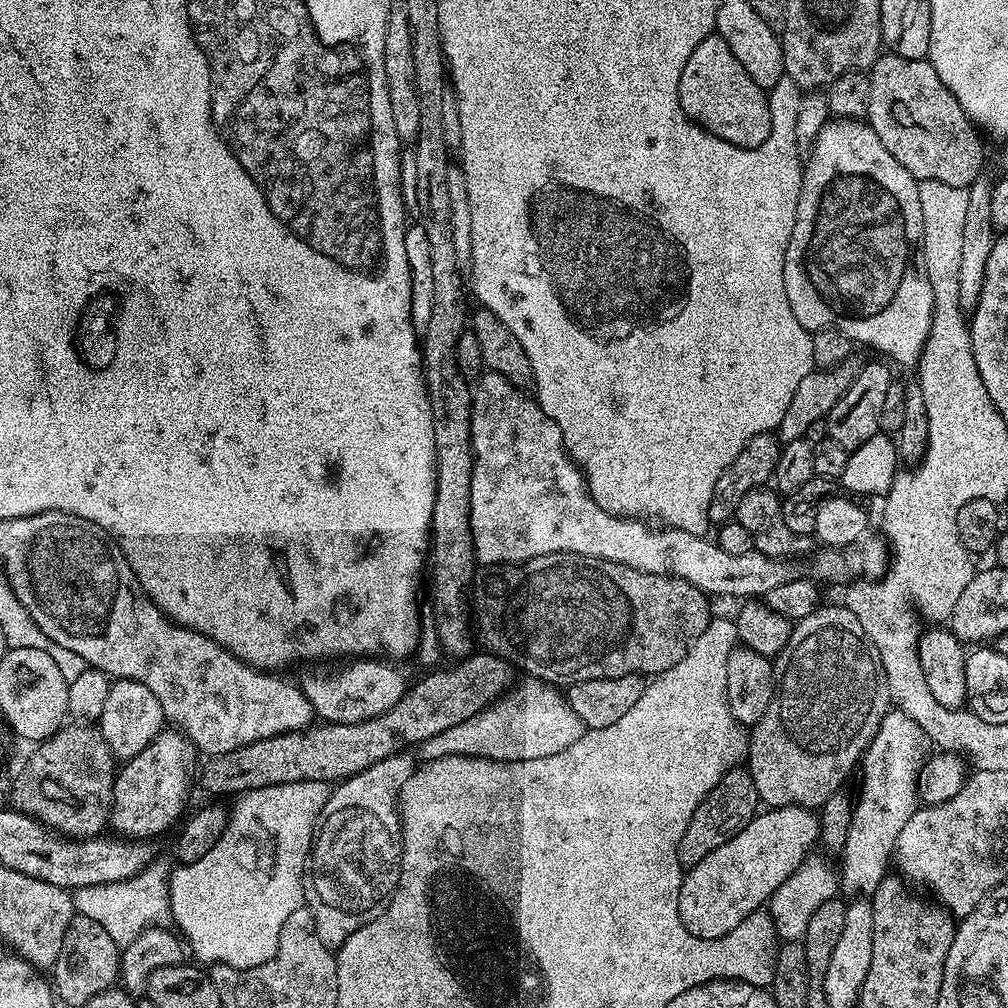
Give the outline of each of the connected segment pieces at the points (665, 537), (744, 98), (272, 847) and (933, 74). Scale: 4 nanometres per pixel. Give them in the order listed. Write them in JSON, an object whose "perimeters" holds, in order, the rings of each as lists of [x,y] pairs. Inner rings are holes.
{"perimeters":[[[[485,371],[480,379],[475,381],[472,389],[472,477],[470,478],[470,526],[472,527],[472,541],[474,542],[474,550],[476,551],[476,559],[481,565],[496,564],[492,566],[507,566],[510,564],[521,564],[523,560],[530,558],[538,558],[546,554],[554,554],[555,552],[572,552],[576,556],[589,556],[590,558],[598,558],[599,560],[609,560],[610,562],[618,562],[622,566],[630,566],[634,570],[642,570],[650,574],[658,574],[659,576],[676,576],[680,580],[690,582],[694,586],[698,586],[698,590],[702,590],[709,597],[715,596],[744,596],[740,598],[764,598],[770,590],[774,590],[774,586],[782,586],[782,582],[790,582],[797,579],[798,572],[788,568],[787,563],[777,562],[768,556],[763,556],[755,550],[746,554],[726,554],[726,550],[722,550],[715,539],[708,538],[703,540],[703,535],[687,532],[681,528],[669,528],[667,526],[656,526],[660,528],[651,528],[651,523],[645,522],[640,518],[629,518],[626,516],[616,516],[612,512],[602,510],[602,506],[598,506],[598,502],[594,502],[594,498],[588,492],[588,484],[584,481],[584,473],[574,463],[567,450],[564,448],[564,439],[560,433],[560,428],[548,415],[541,410],[535,399],[528,400],[522,394],[521,389],[515,388],[513,384],[506,378],[502,378],[502,374],[497,372]]],[[[718,35],[704,36],[702,42],[698,42],[694,46],[694,50],[688,53],[686,58],[686,66],[680,68],[680,85],[678,86],[678,94],[682,102],[682,110],[692,121],[700,125],[710,134],[714,134],[718,138],[722,138],[726,142],[730,142],[739,148],[757,148],[762,146],[762,142],[766,142],[766,138],[772,132],[772,105],[769,97],[766,95],[765,89],[758,86],[758,82],[754,82],[754,78],[750,78],[750,74],[746,74],[746,69],[742,67],[742,62],[738,62],[738,58],[734,58],[734,53],[730,51],[730,46],[726,46],[726,42]]],[[[307,780],[241,792],[235,797],[233,804],[236,805],[231,805],[228,825],[214,850],[210,850],[206,858],[198,858],[198,862],[180,864],[171,873],[168,886],[171,923],[186,941],[191,955],[193,952],[201,960],[201,965],[253,968],[276,957],[278,934],[286,918],[290,918],[290,914],[304,904],[304,863],[312,850],[329,791],[325,781]]],[[[881,54],[867,78],[870,98],[866,123],[917,182],[933,180],[968,189],[982,175],[985,141],[927,58],[911,60]]]]}

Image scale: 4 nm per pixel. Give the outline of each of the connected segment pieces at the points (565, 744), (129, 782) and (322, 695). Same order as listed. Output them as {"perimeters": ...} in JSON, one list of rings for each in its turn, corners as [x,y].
{"perimeters":[[[[535,678],[525,681],[525,684],[517,683],[474,718],[442,730],[434,738],[426,738],[418,746],[419,759],[427,762],[443,756],[483,756],[485,760],[518,762],[526,758],[550,758],[550,754],[574,746],[586,730],[582,718],[574,714],[567,699],[561,693],[559,696],[553,685]]],[[[179,730],[159,732],[142,754],[134,754],[134,758],[123,761],[117,771],[112,795],[111,831],[116,831],[113,833],[120,838],[148,842],[153,839],[151,836],[158,836],[167,828],[175,829],[185,815],[188,787],[194,784],[197,772],[198,753],[190,738]]],[[[359,657],[337,671],[312,670],[306,673],[300,689],[310,701],[315,715],[325,723],[356,725],[388,713],[407,692],[408,684],[385,661],[375,657]]]]}

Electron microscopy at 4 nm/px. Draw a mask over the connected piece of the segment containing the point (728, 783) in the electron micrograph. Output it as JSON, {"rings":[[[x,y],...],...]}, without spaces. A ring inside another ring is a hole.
{"rings":[[[737,766],[721,778],[716,789],[698,806],[686,834],[682,834],[682,842],[678,846],[678,858],[685,869],[692,868],[706,854],[718,850],[734,834],[741,832],[758,814],[762,801],[754,786],[754,778],[743,767]],[[757,807],[757,808],[756,808]]]}

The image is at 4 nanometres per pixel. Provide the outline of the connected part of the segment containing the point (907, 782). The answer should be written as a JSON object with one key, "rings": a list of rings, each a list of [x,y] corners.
{"rings":[[[870,772],[870,778],[862,778],[859,785],[860,797],[856,796],[854,800],[852,828],[838,865],[839,891],[848,898],[860,898],[875,892],[885,879],[884,870],[888,864],[890,866],[898,834],[902,834],[902,826],[906,826],[916,813],[920,776],[914,776],[913,785],[910,772]]]}

